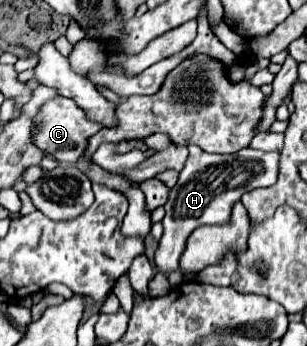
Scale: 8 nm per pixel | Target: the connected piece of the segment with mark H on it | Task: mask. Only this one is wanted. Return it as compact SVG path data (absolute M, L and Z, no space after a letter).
M188 145L188 161L180 173L178 183L170 189L168 203L164 205L164 235L154 255L156 271L170 273L178 269L178 259L184 251L186 239L190 233L200 225L216 225L226 223L230 219L232 205L240 201L240 197L258 187L270 187L276 183L278 177L278 153L266 153L256 149L242 149L232 155L216 155L206 153L196 145Z

